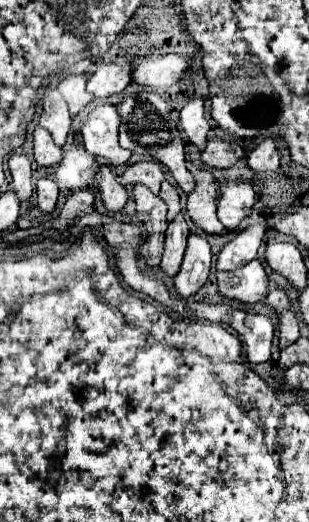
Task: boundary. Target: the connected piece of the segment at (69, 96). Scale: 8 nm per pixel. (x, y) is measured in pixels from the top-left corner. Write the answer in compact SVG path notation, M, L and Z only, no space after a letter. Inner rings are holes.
M80 73L80 75L64 75L62 81L58 83L58 91L64 95L72 117L94 99L94 95L90 95L86 91L86 75L84 73Z

